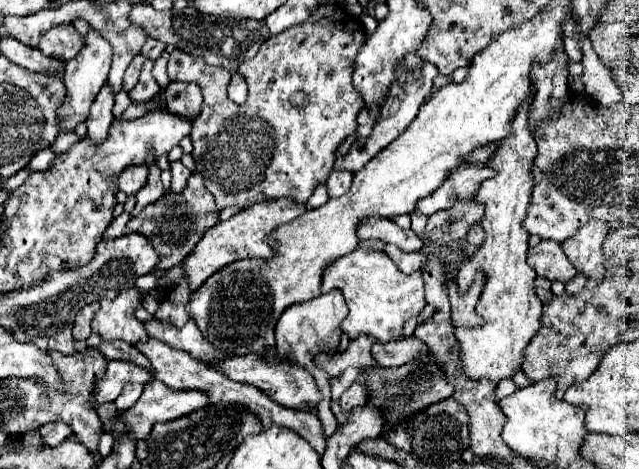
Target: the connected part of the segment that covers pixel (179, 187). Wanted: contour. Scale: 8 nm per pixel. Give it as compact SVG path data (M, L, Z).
M180 160L178 162L172 162L170 164L170 172L172 172L172 186L170 186L170 192L182 192L186 188L186 180L188 176L192 174Z

